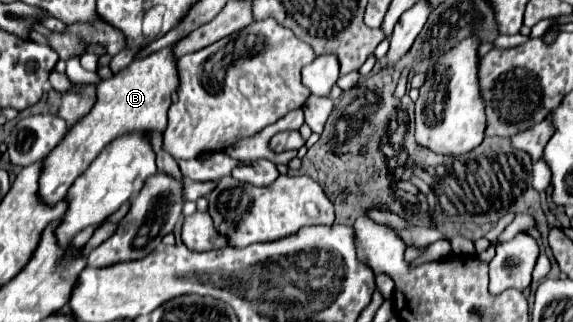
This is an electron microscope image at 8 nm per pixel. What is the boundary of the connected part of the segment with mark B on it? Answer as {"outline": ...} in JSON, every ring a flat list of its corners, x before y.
{"outline":[[162,48,142,60,134,60,130,66,120,70,108,80,96,86,96,102,92,110,82,116,66,134,66,138,50,152,42,164,40,172,40,200,48,206,58,204,74,180,88,170,88,166,98,158,98,154,116,138,132,134,138,130,158,130,166,128,166,114,172,104,172,92,178,88,176,58,170,48]]}

